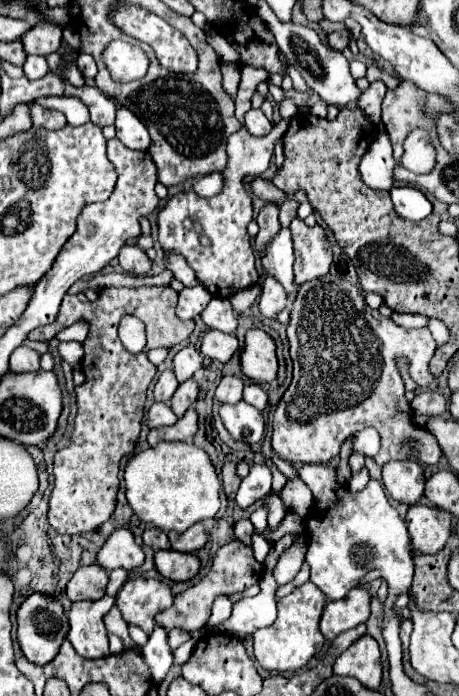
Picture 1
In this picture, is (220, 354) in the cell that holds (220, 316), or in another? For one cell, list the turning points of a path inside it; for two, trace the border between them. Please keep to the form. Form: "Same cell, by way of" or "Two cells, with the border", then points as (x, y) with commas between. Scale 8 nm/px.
Two cells, with the border (209, 329), (216, 329), (220, 332), (225, 332), (226, 334), (235, 334)

